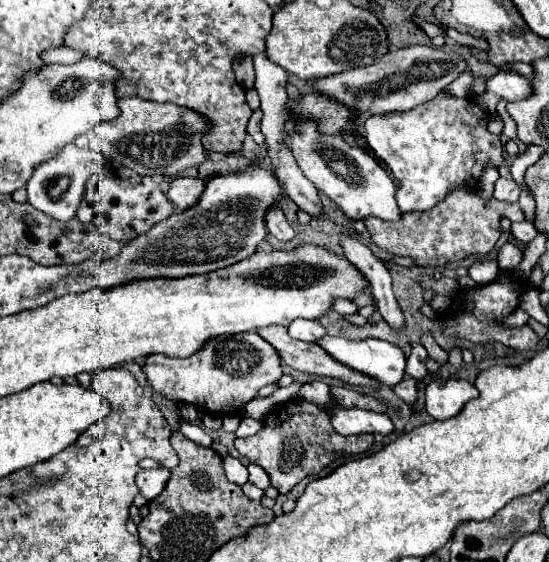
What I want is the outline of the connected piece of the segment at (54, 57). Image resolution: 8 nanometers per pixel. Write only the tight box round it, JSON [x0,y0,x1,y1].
[42,46,84,64]

